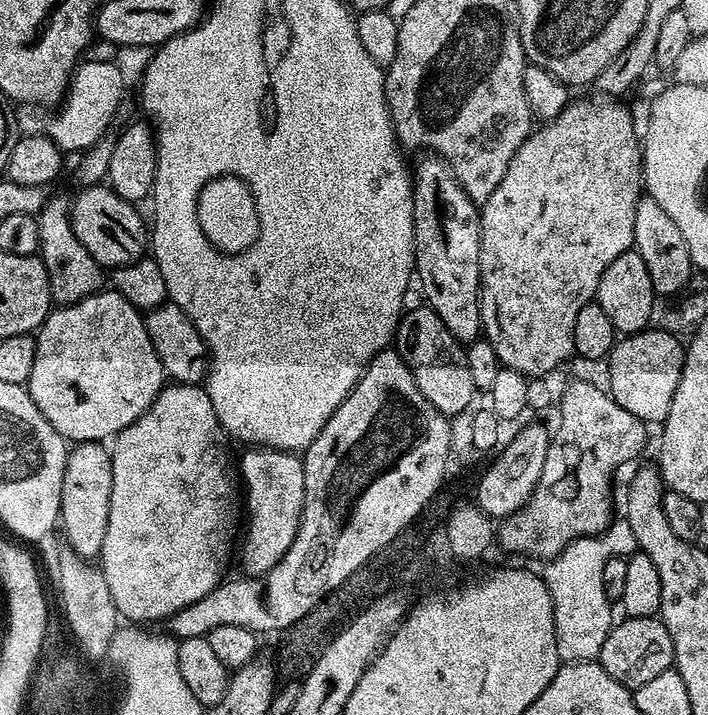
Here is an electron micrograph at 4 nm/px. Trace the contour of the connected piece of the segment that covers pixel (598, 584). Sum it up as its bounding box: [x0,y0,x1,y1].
[543,518,635,662]

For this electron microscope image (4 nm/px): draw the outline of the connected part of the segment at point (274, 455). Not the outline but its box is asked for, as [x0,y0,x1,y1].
[238,446,304,578]

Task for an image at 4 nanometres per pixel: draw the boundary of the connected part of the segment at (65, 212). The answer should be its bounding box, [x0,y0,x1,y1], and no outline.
[36,195,106,305]

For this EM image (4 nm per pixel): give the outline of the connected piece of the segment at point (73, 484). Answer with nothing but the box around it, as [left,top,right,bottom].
[59,440,112,562]

